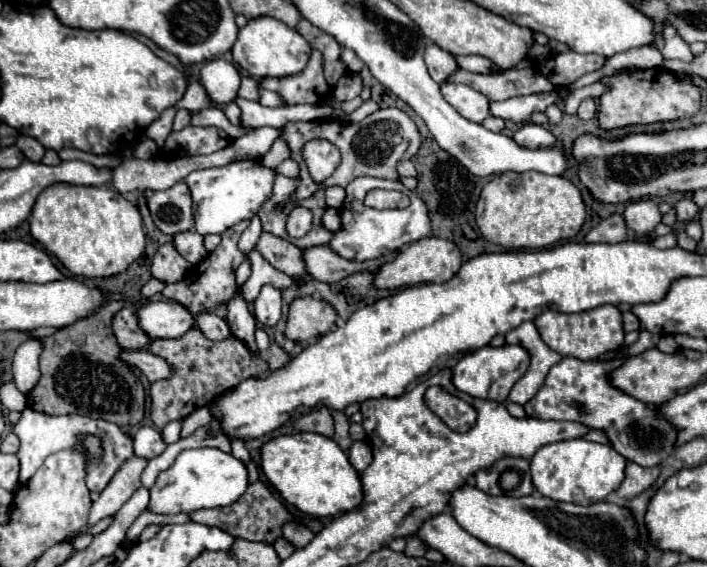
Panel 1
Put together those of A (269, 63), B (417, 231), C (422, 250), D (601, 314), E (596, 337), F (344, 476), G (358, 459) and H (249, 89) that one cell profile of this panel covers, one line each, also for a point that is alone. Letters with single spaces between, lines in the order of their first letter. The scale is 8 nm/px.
A
B
C
D E
F
G
H

